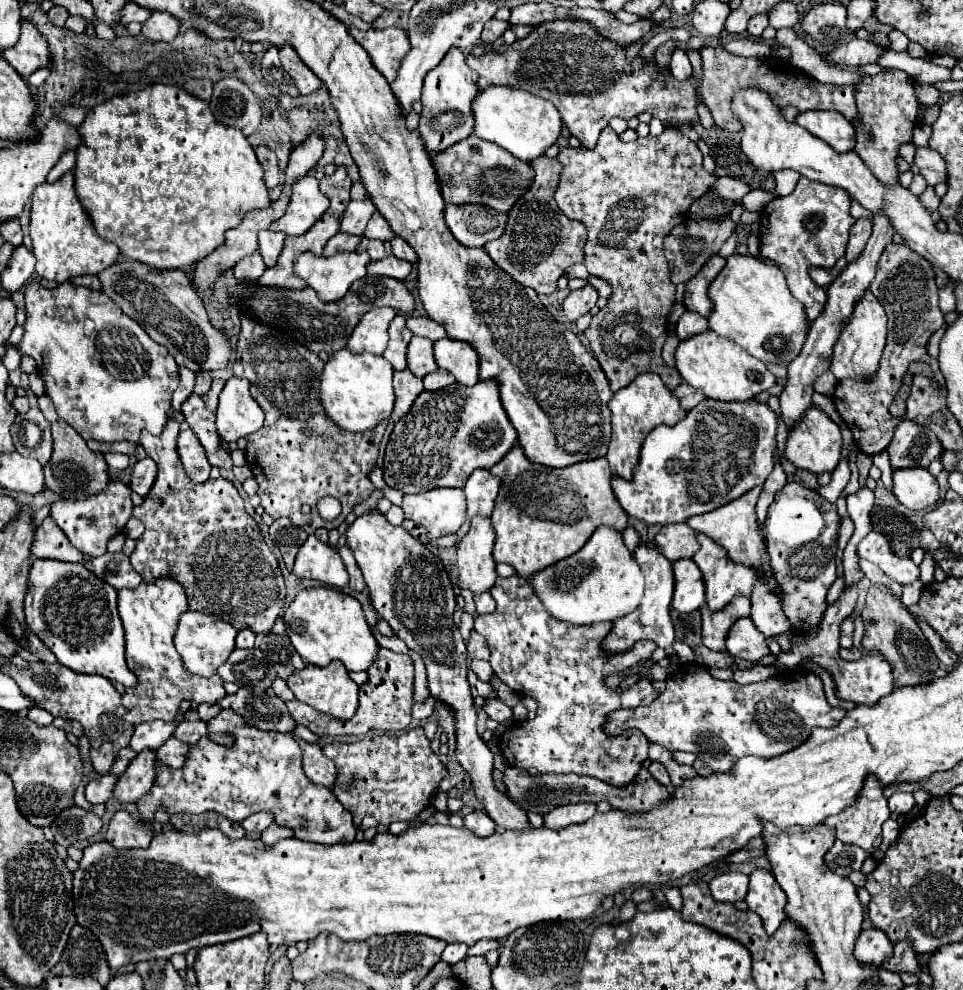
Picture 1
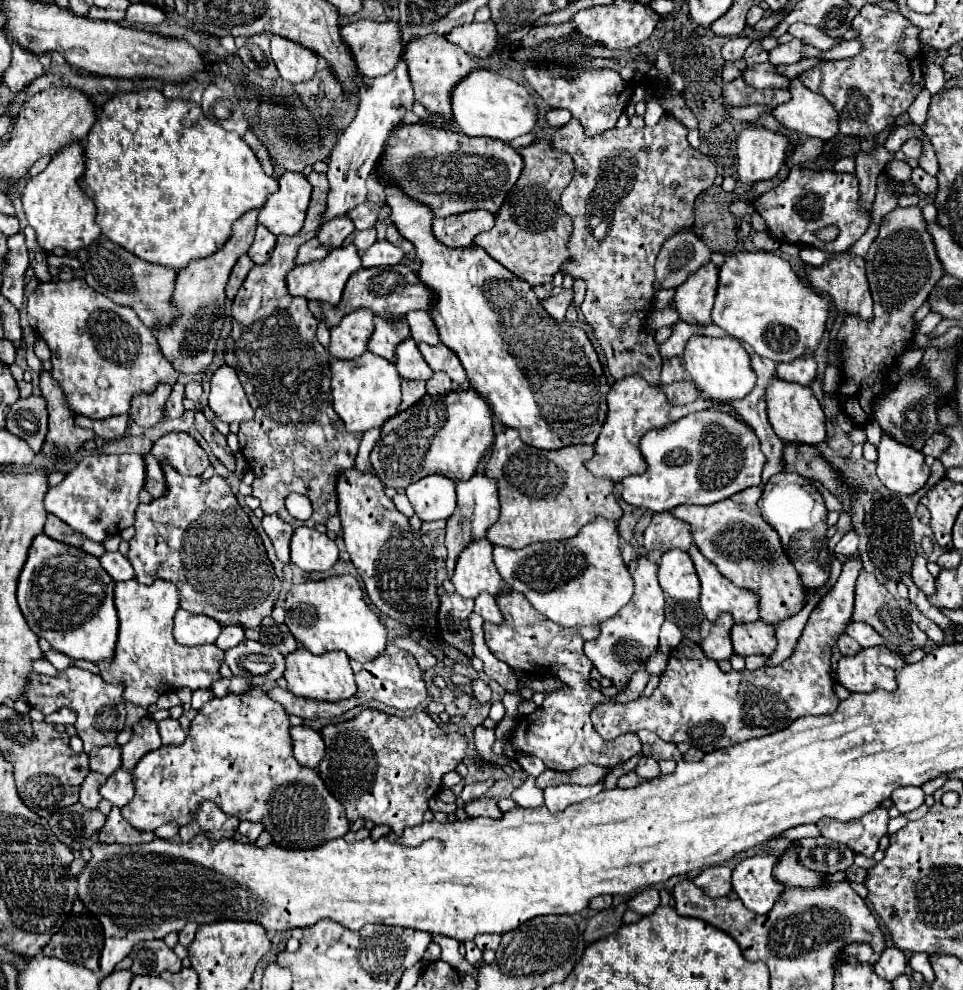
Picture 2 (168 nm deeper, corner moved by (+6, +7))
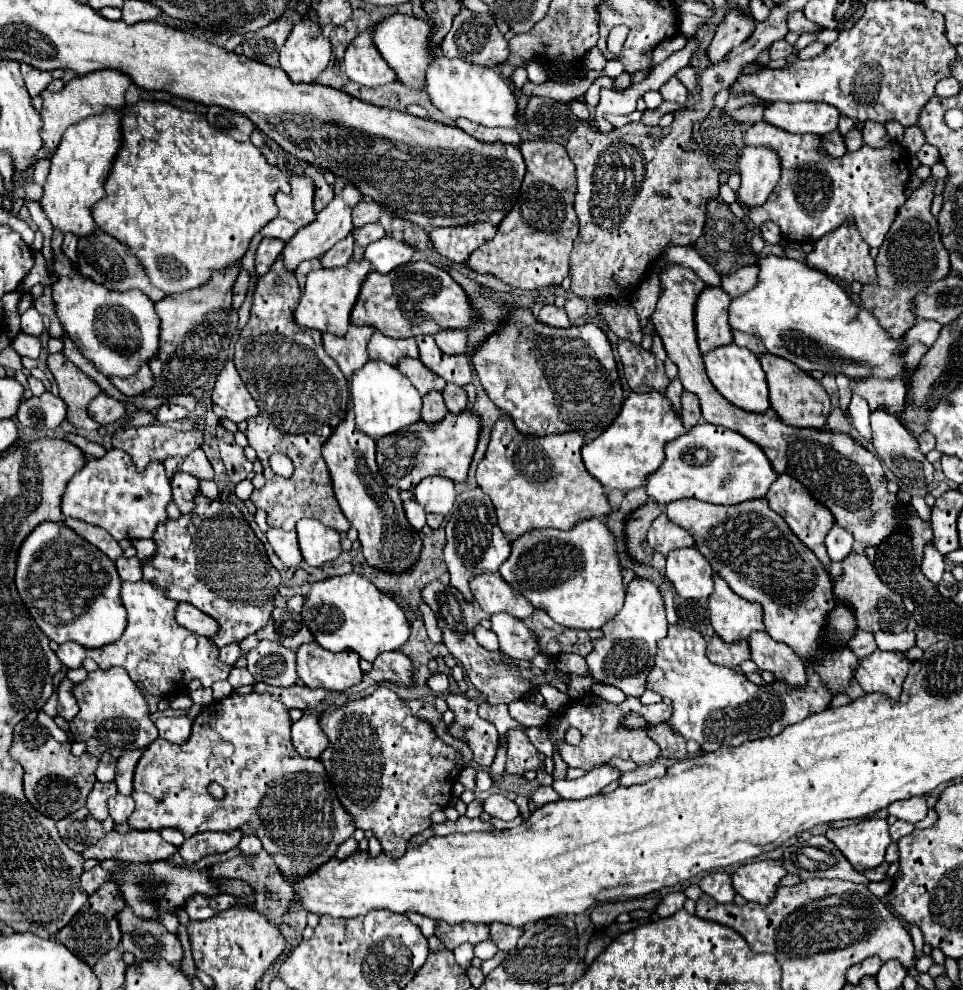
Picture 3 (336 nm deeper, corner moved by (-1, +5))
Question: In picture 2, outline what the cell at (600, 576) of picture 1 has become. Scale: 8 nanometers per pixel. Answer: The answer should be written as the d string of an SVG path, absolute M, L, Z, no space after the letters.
M596 518L574 538L556 542L536 542L512 550L494 546L494 564L504 582L524 594L524 598L546 618L560 626L594 626L612 618L634 594L634 584L620 554L616 522Z

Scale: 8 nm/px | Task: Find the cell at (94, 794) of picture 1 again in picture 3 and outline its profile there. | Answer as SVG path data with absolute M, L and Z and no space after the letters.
M95 782L89 798L87 798L87 808L89 812L97 818L97 820L105 820L107 818L107 800L117 794L117 786L115 782Z

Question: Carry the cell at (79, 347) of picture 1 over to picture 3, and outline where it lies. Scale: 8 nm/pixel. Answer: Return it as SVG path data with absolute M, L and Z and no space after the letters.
M53 232L53 254L57 254L55 274L59 278L53 284L53 306L63 332L107 378L127 378L137 374L143 364L159 356L159 318L153 310L153 302L139 290L125 294L107 292L107 288L79 274L67 258L59 256L61 244L63 234Z

